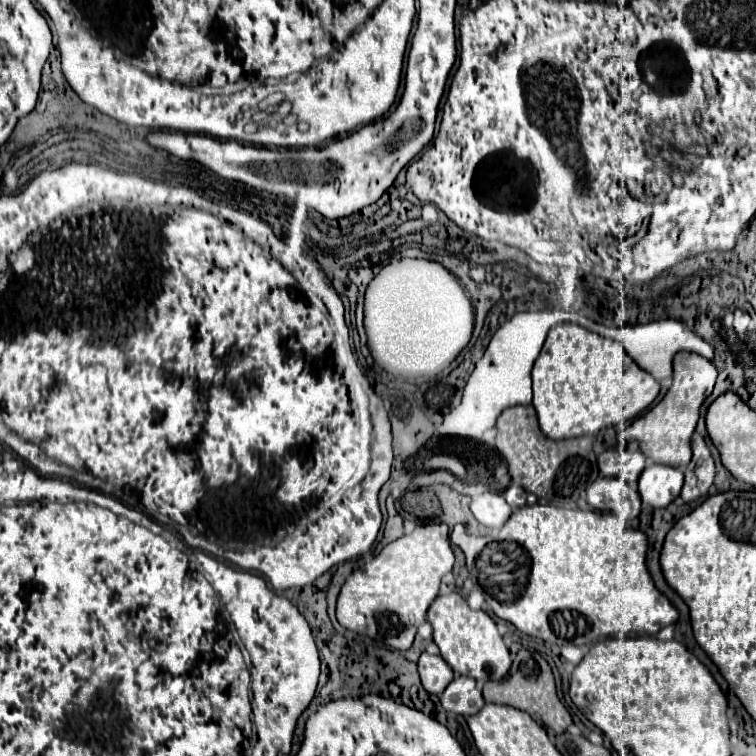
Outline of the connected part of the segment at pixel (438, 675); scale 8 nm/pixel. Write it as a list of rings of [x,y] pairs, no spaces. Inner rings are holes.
[[[426,651],[420,655],[418,671],[424,689],[432,695],[440,695],[448,687],[450,679],[454,679],[454,673],[448,663],[440,655],[428,655]]]

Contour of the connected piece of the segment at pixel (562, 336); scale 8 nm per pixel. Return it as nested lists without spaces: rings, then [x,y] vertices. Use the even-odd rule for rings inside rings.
[[[560,323],[548,333],[540,357],[532,369],[532,405],[538,411],[540,429],[550,439],[570,439],[582,435],[594,435],[600,429],[616,423],[624,423],[648,409],[660,393],[660,385],[652,375],[640,369],[634,359],[620,347],[620,343],[600,337],[580,325]]]

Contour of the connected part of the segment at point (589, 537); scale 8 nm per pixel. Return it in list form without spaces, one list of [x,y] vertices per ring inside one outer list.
[[[524,505],[512,513],[496,537],[474,537],[464,533],[464,525],[456,525],[450,539],[464,551],[466,567],[470,573],[476,573],[492,611],[526,635],[540,637],[556,645],[564,645],[566,641],[572,641],[574,645],[592,645],[600,639],[600,635],[608,637],[632,631],[656,635],[662,627],[678,621],[678,611],[656,589],[648,573],[646,533],[628,527],[612,513],[574,511],[556,505]]]

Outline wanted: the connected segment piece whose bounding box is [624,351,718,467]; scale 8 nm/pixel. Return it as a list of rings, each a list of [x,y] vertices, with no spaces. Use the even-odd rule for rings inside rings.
[[[680,351],[674,355],[674,383],[664,395],[664,399],[654,405],[650,411],[634,419],[628,429],[626,429],[626,439],[636,441],[640,451],[646,455],[650,463],[662,463],[662,465],[672,465],[672,467],[686,467],[692,459],[690,451],[690,437],[696,429],[698,417],[700,417],[700,407],[704,399],[712,393],[714,383],[716,383],[716,367],[710,359],[690,353],[690,351]]]

